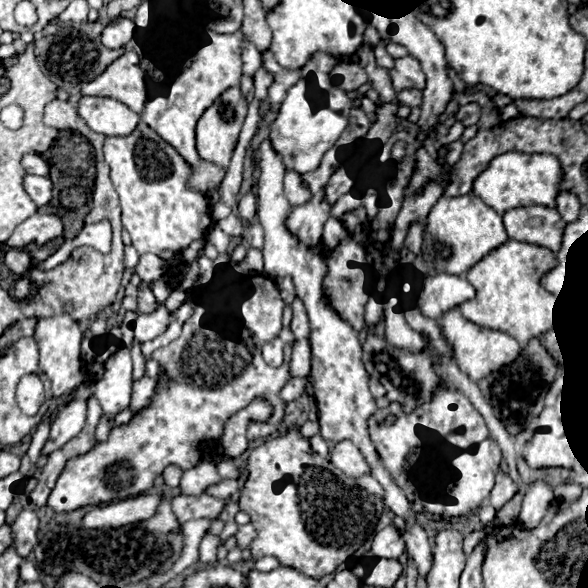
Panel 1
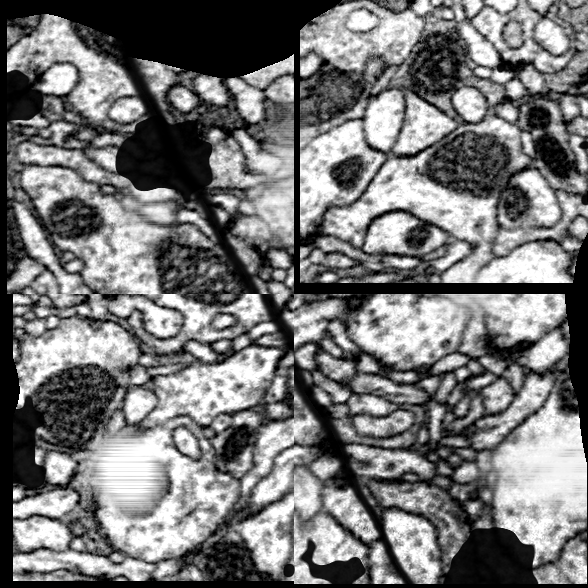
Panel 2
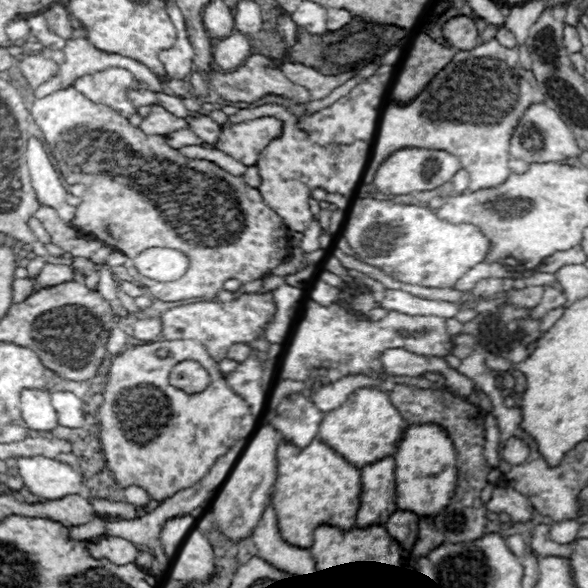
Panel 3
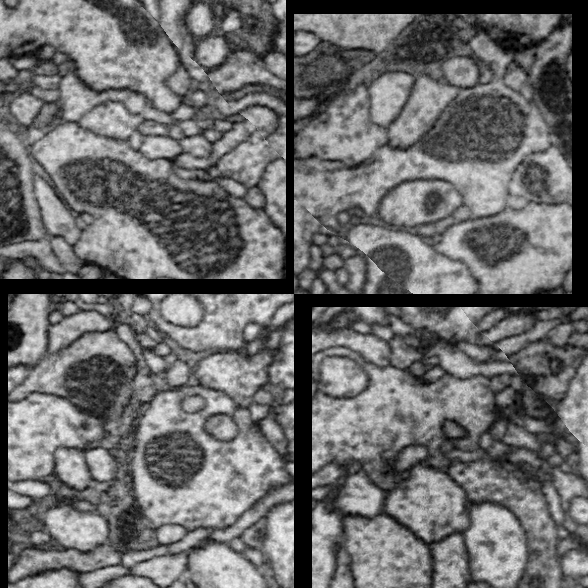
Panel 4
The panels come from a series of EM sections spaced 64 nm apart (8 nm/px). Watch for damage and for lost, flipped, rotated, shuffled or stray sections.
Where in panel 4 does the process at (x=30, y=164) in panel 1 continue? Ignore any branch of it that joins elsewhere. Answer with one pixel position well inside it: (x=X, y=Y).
(x=305, y=42)

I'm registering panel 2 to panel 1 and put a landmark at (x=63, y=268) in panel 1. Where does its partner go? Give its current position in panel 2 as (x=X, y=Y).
(x=214, y=131)

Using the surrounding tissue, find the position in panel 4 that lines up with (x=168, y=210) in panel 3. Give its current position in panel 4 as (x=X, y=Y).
(x=171, y=235)

